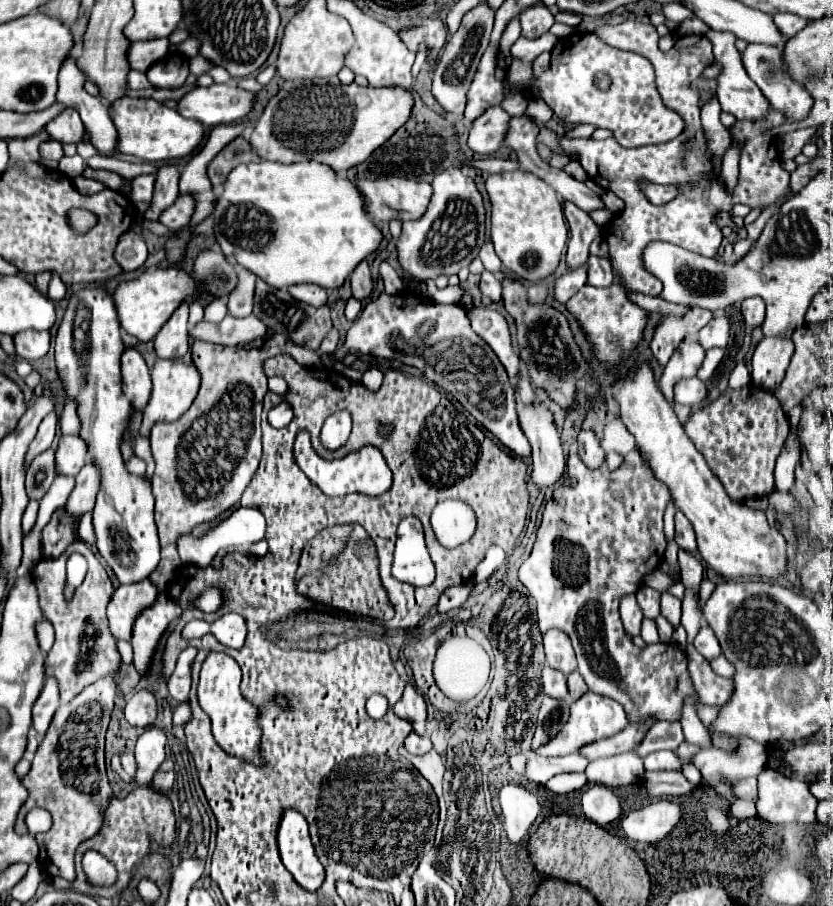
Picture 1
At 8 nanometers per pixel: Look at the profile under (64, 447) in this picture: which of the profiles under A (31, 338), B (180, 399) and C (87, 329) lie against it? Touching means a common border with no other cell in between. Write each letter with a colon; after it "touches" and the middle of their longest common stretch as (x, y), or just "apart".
A: apart
B: apart
C: touches (86, 443)

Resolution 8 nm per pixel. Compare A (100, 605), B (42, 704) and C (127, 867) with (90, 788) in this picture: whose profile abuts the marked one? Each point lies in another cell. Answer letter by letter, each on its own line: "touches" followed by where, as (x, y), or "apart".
A: touches (86, 686)
B: touches (50, 722)
C: touches (103, 820)

